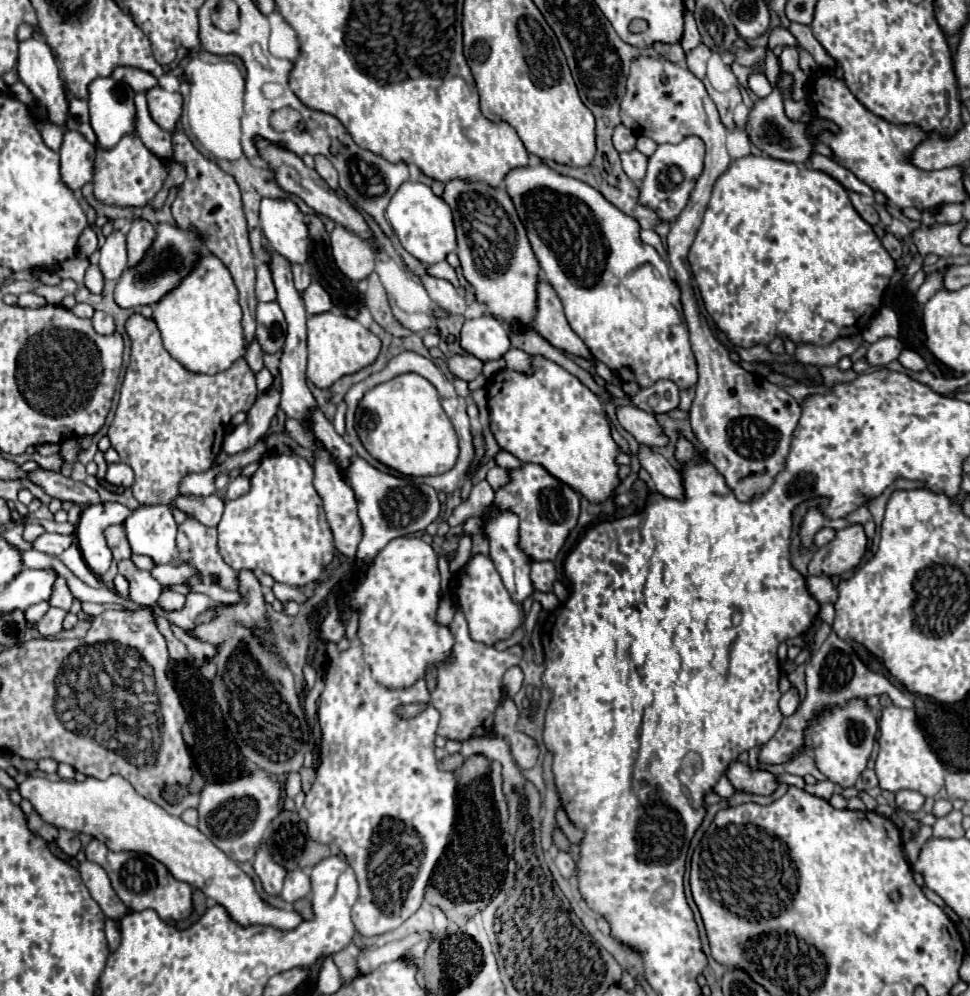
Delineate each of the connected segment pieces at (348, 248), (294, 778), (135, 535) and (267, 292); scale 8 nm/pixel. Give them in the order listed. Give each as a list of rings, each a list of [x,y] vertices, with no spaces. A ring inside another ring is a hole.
[[[336,223],[330,233],[330,243],[334,261],[348,279],[362,281],[370,277],[374,271],[374,251],[362,237]]]
[[[290,773],[286,777],[286,785],[284,785],[284,791],[286,791],[286,797],[294,799],[298,793],[300,793],[302,785],[300,785],[300,773]]]
[[[138,507],[124,523],[132,553],[150,557],[156,565],[170,563],[176,553],[176,521],[168,507]]]
[[[268,263],[256,267],[256,297],[258,301],[276,301],[276,287]]]

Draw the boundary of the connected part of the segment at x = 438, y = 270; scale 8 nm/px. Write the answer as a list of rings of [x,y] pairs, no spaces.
[[[440,261],[440,263],[436,263],[434,267],[428,267],[428,271],[430,271],[430,275],[434,275],[434,277],[440,277],[440,279],[450,279],[450,281],[454,283],[454,287],[458,287],[456,273],[454,273],[454,269],[448,265],[448,261]]]

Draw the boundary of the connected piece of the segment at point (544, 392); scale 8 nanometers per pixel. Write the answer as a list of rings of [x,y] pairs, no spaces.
[[[532,355],[532,373],[524,375],[514,369],[502,369],[494,373],[486,381],[488,391],[488,413],[490,413],[490,431],[500,449],[512,453],[522,463],[538,463],[558,481],[570,485],[576,493],[580,493],[590,503],[598,505],[610,499],[618,485],[622,483],[618,477],[616,457],[620,455],[618,443],[612,439],[610,421],[604,415],[602,401],[594,395],[586,385],[582,385],[572,373],[568,373],[558,363]]]

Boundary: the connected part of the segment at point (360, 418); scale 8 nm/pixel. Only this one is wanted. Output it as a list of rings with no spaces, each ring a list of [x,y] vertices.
[[[416,373],[398,375],[366,391],[356,409],[356,431],[364,449],[386,467],[408,476],[450,471],[458,459],[458,437],[440,407],[436,389]]]

